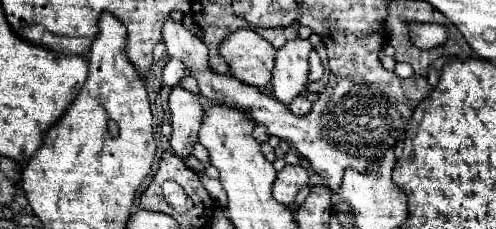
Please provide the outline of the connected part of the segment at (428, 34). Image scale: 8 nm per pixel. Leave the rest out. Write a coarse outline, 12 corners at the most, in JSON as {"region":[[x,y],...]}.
{"region":[[415,25],[411,37],[429,50],[447,39],[441,25]]}

